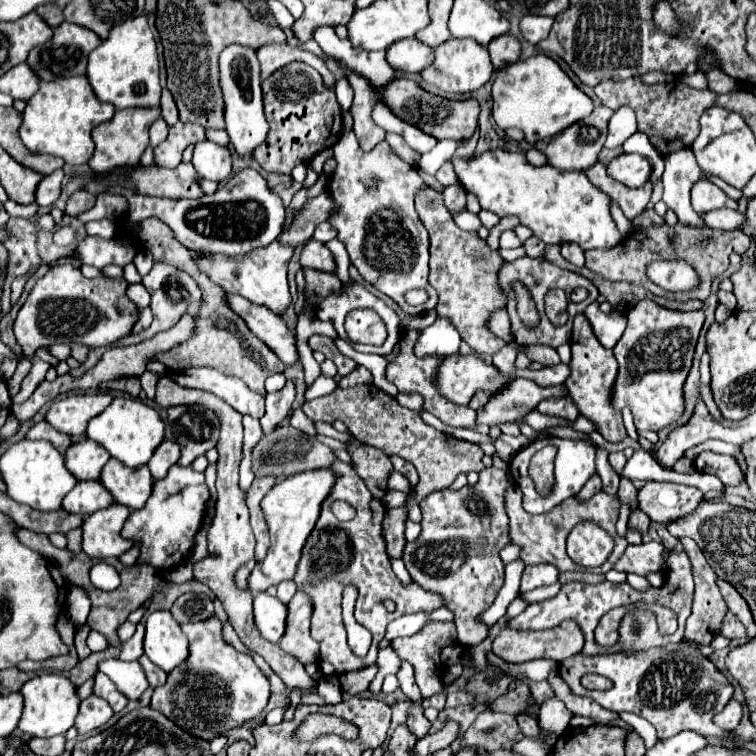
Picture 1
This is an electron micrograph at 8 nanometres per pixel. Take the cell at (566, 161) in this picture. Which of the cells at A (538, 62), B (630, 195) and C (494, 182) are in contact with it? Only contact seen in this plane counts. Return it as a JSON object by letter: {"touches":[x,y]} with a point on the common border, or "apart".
{"A":{"touches":[566,127]},"B":{"touches":[593,166]},"C":{"touches":[564,171]}}

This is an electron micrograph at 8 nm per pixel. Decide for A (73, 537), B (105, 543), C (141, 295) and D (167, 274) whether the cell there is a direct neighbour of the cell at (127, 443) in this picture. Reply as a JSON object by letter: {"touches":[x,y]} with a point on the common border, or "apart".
{"A":"apart","B":"apart","C":"apart","D":"apart"}

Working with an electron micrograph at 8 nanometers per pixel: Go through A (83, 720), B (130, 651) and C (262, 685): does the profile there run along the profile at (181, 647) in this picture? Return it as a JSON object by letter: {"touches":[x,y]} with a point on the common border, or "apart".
{"A":"apart","B":{"touches":[143,638]},"C":{"touches":[188,648]}}

